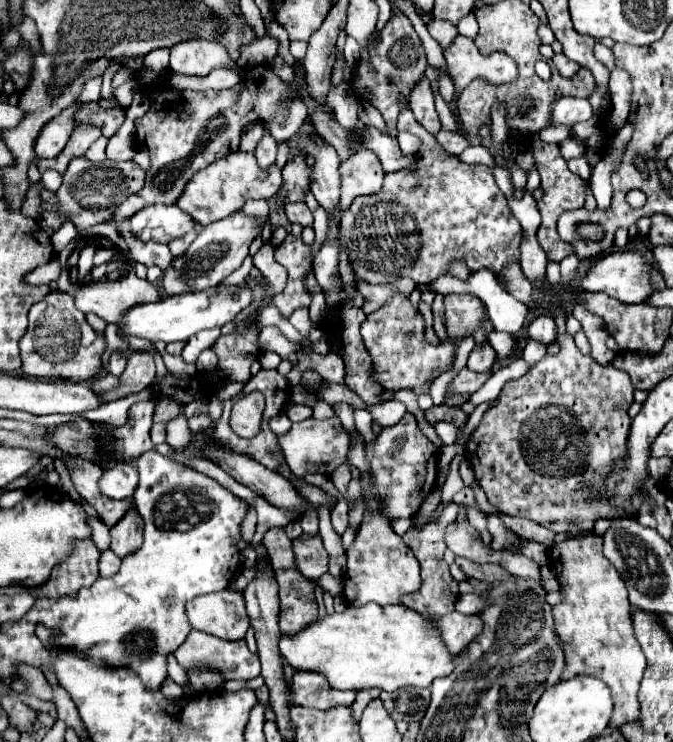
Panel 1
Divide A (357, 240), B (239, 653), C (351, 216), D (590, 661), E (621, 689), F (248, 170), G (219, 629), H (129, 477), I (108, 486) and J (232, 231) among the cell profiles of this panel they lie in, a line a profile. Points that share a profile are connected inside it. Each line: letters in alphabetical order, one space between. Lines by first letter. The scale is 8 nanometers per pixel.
A C
B
D E
F
G
H I
J

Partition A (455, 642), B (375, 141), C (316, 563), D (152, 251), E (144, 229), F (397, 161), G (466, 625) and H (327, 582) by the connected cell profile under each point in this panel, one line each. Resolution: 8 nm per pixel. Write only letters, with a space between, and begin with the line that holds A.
A G
B F
C
D
E
H

